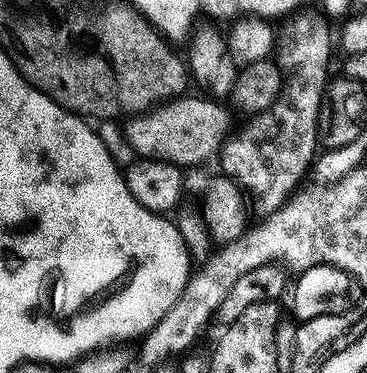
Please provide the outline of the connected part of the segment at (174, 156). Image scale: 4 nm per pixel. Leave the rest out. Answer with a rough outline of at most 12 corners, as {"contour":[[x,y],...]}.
{"contour":[[172,99],[126,124],[136,156],[180,169],[214,160],[231,115]]}

